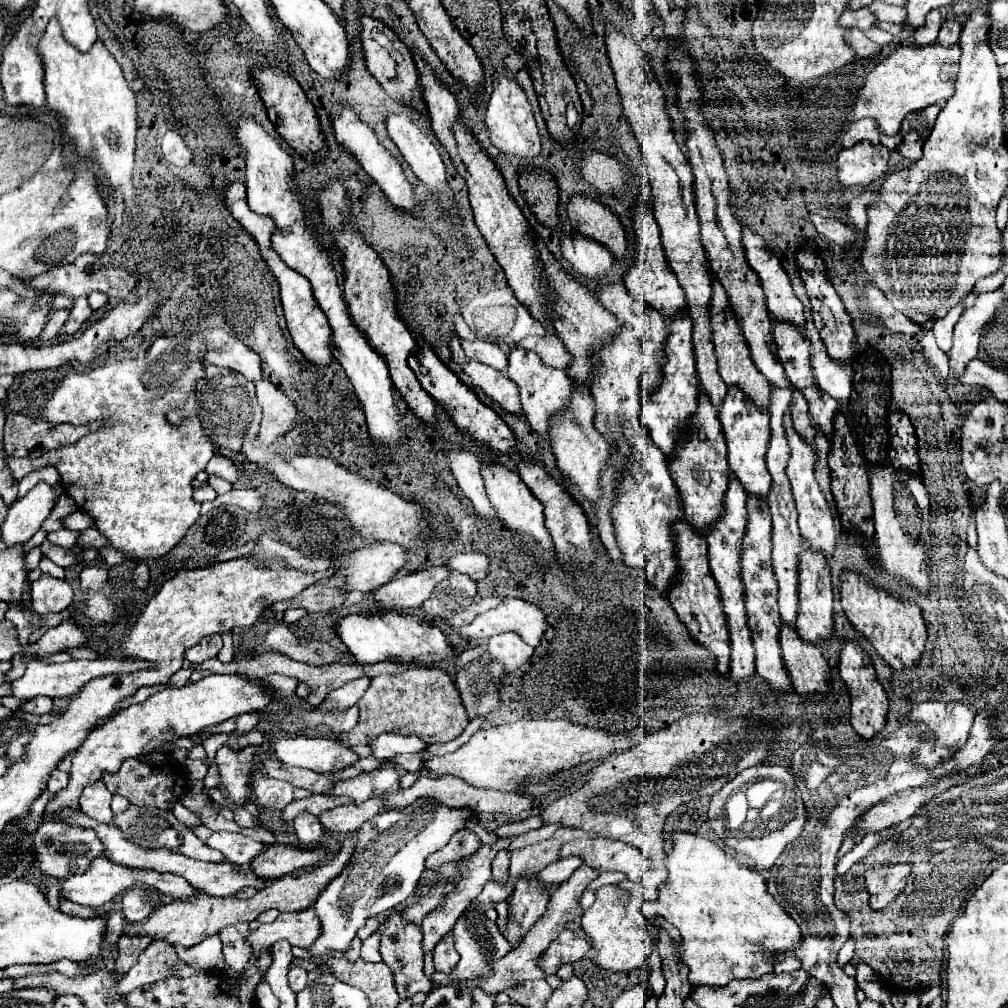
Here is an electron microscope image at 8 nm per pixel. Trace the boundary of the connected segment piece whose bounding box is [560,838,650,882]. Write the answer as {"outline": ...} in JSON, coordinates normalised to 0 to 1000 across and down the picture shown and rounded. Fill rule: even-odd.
{"outline":[[[587,831],[587,833],[569,833],[562,837],[556,845],[556,849],[575,849],[579,857],[601,865],[601,863],[613,863],[619,865],[623,873],[633,875],[637,867],[645,861],[645,853],[635,847],[631,839],[603,833],[603,831]]]}

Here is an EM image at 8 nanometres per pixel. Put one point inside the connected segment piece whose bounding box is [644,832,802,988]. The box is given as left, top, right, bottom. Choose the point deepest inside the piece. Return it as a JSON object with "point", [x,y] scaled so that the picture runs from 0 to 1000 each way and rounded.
{"point":[725,920]}

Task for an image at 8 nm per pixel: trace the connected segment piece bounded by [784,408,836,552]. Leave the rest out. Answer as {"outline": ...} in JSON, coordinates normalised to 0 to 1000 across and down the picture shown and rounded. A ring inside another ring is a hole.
{"outline":[[[784,405],[778,409],[778,427],[780,427],[780,437],[784,442],[784,456],[780,462],[780,472],[784,476],[788,494],[790,494],[790,504],[792,504],[792,520],[794,520],[794,530],[800,536],[802,544],[806,546],[815,546],[815,548],[825,548],[829,542],[829,526],[827,526],[827,506],[821,502],[817,490],[812,484],[812,478],[808,474],[808,460],[810,460],[810,448],[804,440],[798,438],[798,435],[790,429],[786,421],[786,409]]]}

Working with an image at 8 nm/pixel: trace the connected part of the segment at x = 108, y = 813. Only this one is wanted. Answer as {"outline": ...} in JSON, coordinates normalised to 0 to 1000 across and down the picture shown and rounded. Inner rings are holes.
{"outline":[[[97,774],[83,782],[81,792],[79,792],[79,802],[85,810],[89,810],[97,815],[103,815],[103,817],[111,817],[113,808],[109,802],[109,794],[111,794],[111,788],[103,780],[103,776]]]}

